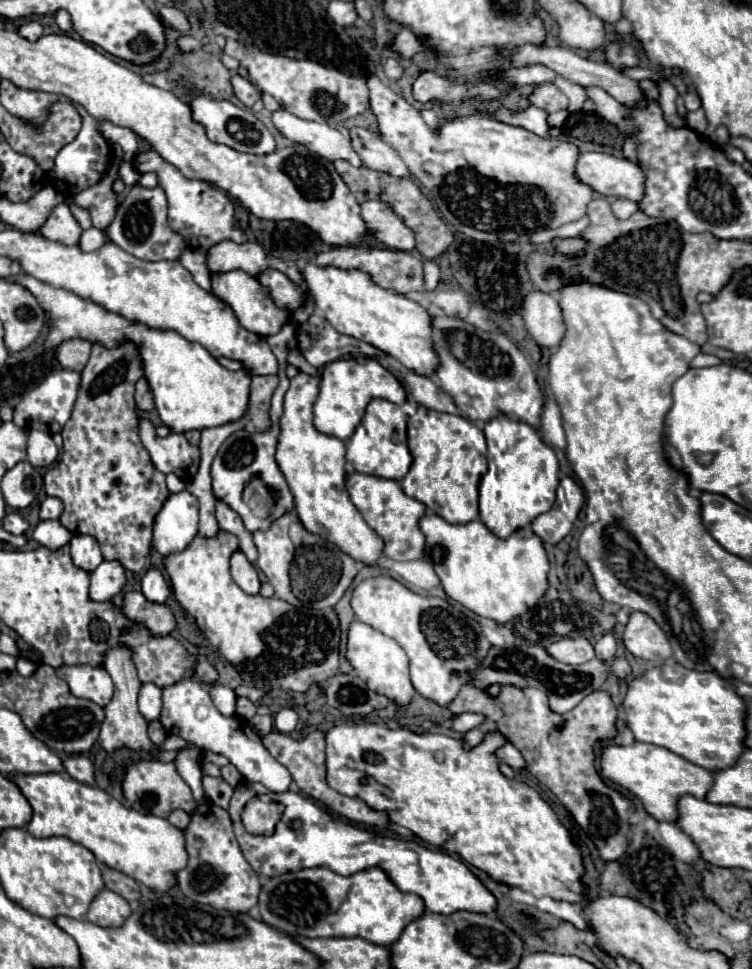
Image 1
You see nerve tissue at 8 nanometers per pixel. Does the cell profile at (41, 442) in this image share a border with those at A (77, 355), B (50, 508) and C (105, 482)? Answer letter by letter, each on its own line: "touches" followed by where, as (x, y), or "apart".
A: apart
B: apart
C: touches (54, 463)

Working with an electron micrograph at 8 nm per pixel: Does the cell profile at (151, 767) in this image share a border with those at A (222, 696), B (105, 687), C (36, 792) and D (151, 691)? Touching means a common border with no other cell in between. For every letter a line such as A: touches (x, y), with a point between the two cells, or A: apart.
A: apart
B: apart
C: touches (145, 813)
D: apart

